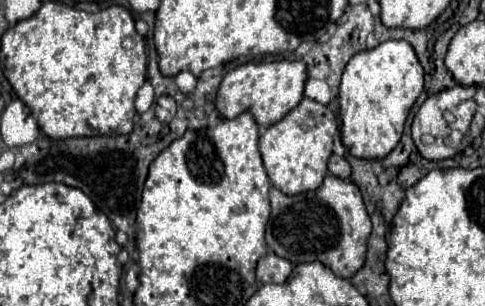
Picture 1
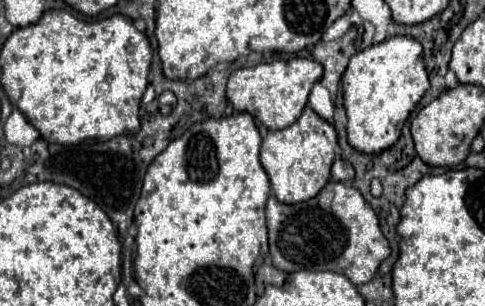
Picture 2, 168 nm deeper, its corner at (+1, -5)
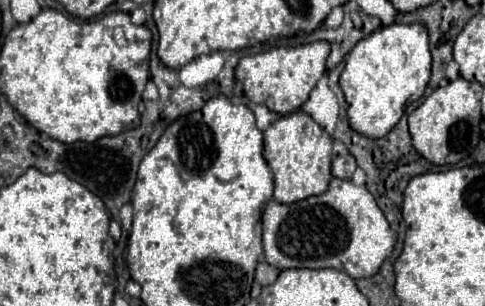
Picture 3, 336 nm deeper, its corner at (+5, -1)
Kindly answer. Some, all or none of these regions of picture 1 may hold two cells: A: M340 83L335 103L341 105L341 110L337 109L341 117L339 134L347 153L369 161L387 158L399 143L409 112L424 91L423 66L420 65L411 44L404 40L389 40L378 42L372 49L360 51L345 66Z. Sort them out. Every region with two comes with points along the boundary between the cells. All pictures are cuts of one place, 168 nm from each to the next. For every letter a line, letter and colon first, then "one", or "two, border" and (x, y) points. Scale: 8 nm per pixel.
A: one

